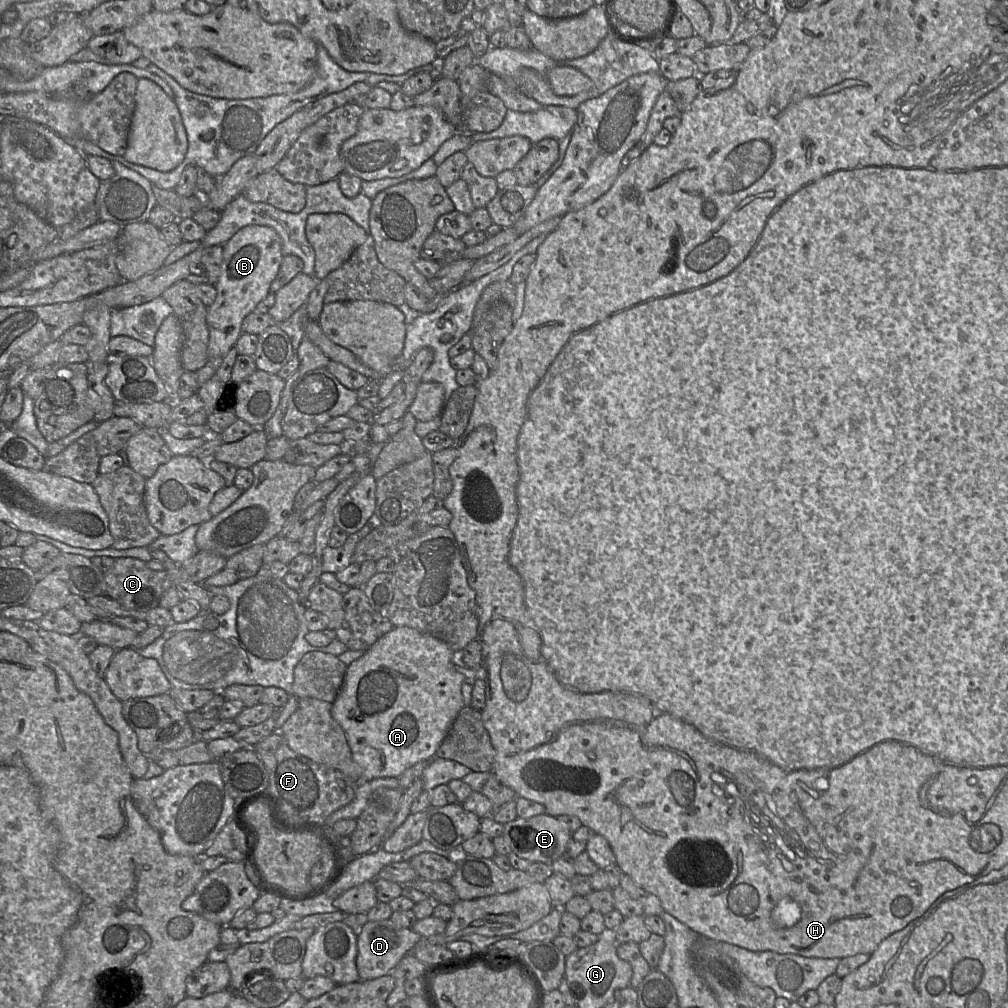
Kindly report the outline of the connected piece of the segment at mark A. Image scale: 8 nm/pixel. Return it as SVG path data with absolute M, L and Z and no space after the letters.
M400 626L394 627L390 632L378 639L362 656L347 666L341 689L335 701L332 703L331 715L345 732L352 759L361 770L362 780L371 781L376 778L398 777L407 768L417 762L423 760L430 762L435 758L437 749L446 737L460 710L464 707L461 687L466 677L452 663L452 654L452 649L443 641L433 636L420 633L413 628Z

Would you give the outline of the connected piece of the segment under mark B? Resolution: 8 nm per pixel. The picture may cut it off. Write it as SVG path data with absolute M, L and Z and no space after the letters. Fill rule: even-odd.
M245 226L223 245L221 274L214 285L217 297L207 308L206 315L209 330L208 356L216 367L243 334L242 323L245 317L254 312L257 304L268 296L283 257L281 238L269 226Z

